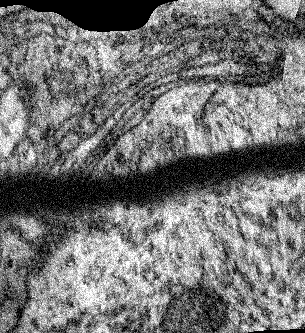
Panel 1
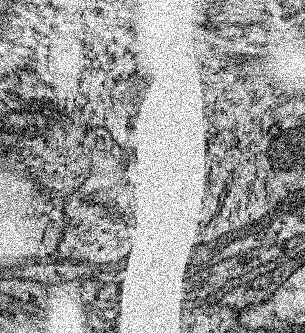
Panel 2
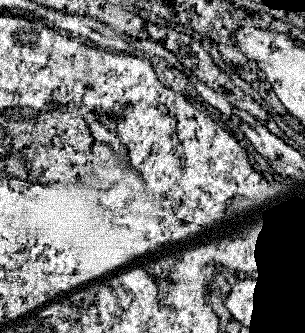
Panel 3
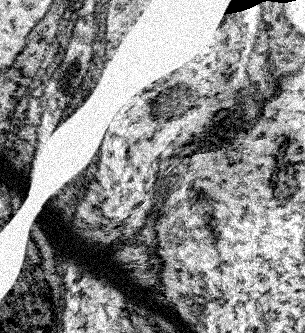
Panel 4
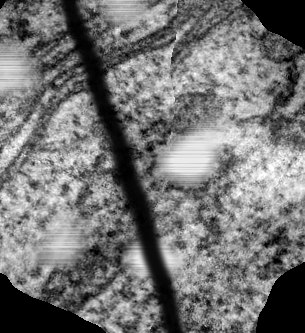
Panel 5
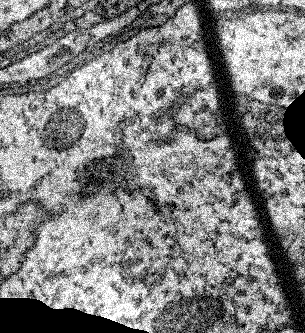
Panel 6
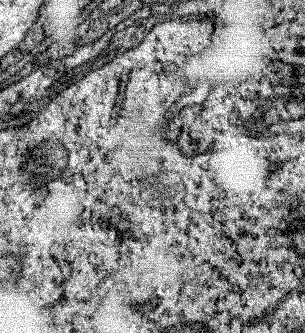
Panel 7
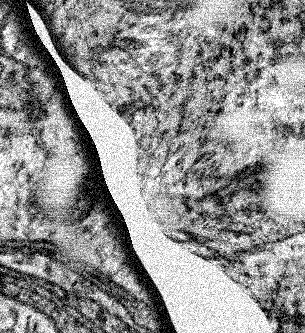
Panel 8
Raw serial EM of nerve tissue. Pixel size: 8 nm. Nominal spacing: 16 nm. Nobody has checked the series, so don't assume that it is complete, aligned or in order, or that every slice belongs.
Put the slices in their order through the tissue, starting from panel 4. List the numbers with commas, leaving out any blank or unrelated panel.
4, 1, 6, 5, 8, 7, 2, 3

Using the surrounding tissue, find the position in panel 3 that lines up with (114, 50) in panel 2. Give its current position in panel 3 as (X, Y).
(48, 252)

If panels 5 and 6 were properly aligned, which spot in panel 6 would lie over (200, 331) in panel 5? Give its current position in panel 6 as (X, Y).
(243, 254)

